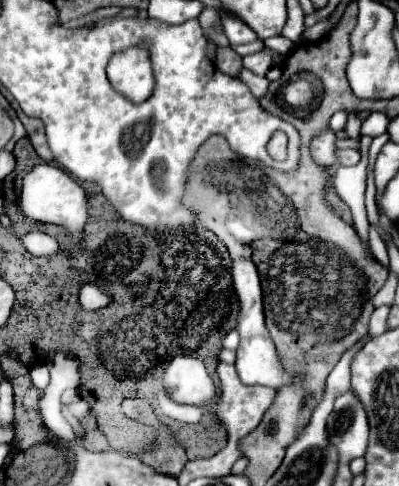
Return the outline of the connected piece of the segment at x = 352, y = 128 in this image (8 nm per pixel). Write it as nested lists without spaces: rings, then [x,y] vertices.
[[[351,111],[347,112],[347,114],[348,114],[348,121],[344,131],[349,135],[350,139],[360,140],[361,121],[357,118],[357,112]]]

